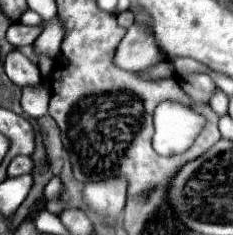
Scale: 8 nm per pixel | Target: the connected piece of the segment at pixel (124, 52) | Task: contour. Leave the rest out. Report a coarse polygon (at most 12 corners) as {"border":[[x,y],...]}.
{"border":[[133,23],[115,63],[143,71],[163,59],[149,25]]}

